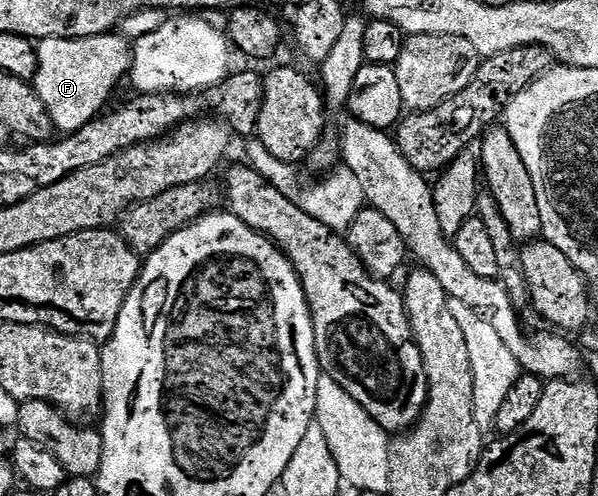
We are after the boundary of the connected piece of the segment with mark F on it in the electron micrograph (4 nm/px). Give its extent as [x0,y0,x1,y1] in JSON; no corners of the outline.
[32,33,134,132]

